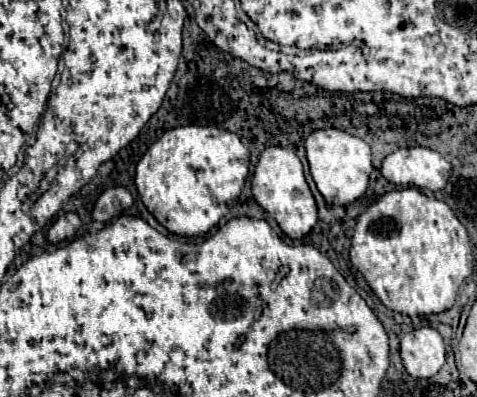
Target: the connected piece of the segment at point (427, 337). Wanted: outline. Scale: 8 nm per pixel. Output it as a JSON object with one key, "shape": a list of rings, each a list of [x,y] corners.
{"shape":[[[418,328],[400,340],[400,356],[412,378],[430,378],[446,362],[442,336],[434,328]]]}

